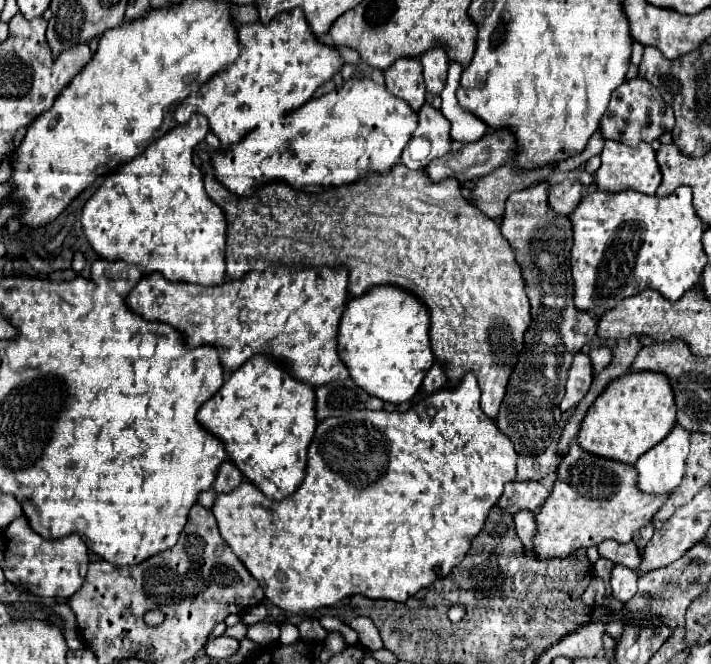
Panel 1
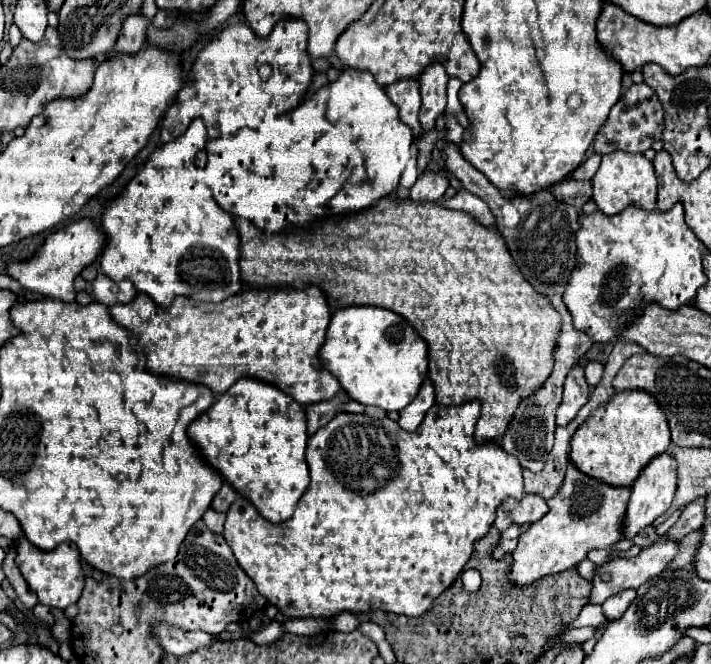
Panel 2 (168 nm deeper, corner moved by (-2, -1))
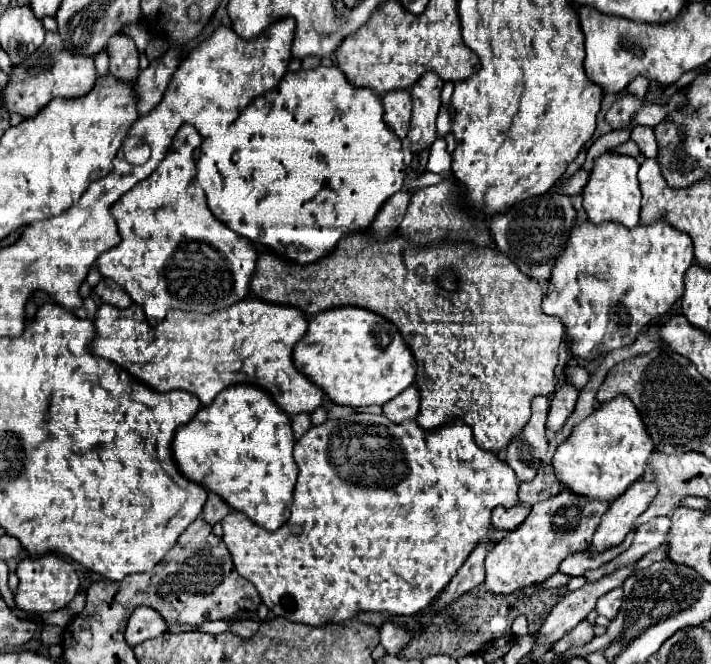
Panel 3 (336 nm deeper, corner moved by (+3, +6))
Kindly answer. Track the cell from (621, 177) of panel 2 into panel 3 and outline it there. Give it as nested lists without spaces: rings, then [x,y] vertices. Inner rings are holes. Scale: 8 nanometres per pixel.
[[[603,153],[593,161],[593,169],[589,173],[589,181],[581,193],[583,207],[587,211],[589,221],[603,223],[603,221],[619,221],[623,225],[635,227],[639,223],[641,211],[641,187],[637,181],[639,163],[629,155],[619,153]]]

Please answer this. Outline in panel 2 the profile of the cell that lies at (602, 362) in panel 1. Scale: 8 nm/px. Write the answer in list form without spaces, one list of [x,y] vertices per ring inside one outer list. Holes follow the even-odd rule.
[[[588,362],[588,364],[586,364],[584,372],[586,372],[586,380],[588,380],[590,386],[596,386],[596,384],[600,382],[602,370],[604,370],[604,366],[602,366],[600,362]]]

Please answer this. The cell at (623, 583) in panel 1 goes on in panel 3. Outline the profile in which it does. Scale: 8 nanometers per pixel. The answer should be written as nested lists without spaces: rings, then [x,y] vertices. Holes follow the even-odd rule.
[[[617,587],[617,589],[605,593],[603,597],[597,599],[597,607],[595,607],[595,611],[597,611],[599,615],[605,615],[607,619],[613,619],[613,617],[619,613],[621,597],[623,597],[623,589],[621,589],[621,587]]]

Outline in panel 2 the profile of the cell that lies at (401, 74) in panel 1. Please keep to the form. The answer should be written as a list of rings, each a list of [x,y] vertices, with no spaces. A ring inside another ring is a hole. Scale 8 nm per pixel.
[[[400,80],[396,84],[390,84],[386,88],[386,94],[398,106],[400,120],[412,128],[412,134],[416,140],[422,134],[422,128],[418,124],[418,110],[420,110],[418,80]]]

